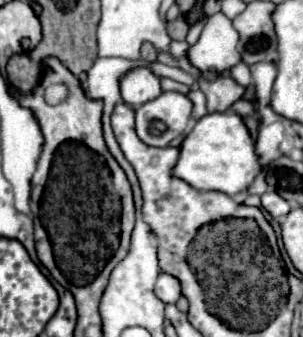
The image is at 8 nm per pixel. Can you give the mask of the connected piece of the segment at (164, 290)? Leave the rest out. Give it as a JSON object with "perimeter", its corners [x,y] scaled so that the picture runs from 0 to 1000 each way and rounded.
{"perimeter":[[[528,810],[508,864],[535,899],[581,899],[594,881],[594,834],[554,810]]]}

